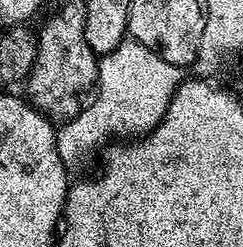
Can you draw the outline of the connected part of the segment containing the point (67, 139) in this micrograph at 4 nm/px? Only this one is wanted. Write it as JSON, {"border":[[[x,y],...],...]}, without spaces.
{"border":[[[130,36],[124,38],[113,52],[99,58],[99,81],[91,107],[80,109],[74,118],[64,121],[55,131],[57,152],[63,163],[72,164],[89,157],[116,136],[142,136],[154,130],[184,81],[183,74],[180,67],[161,60],[161,56],[145,48],[145,44]]]}

